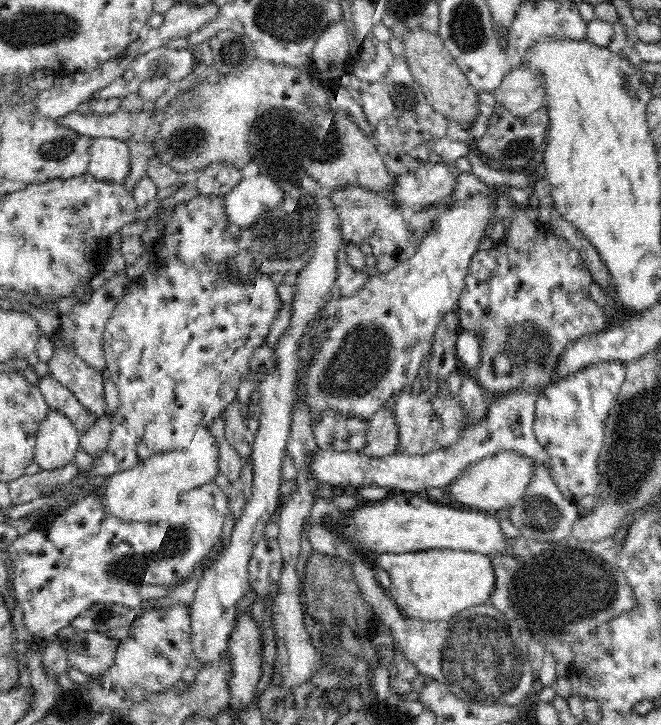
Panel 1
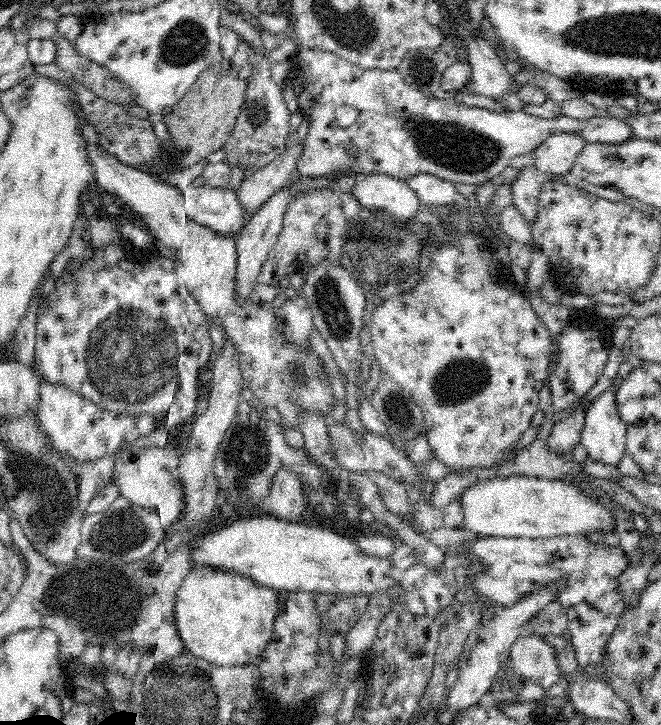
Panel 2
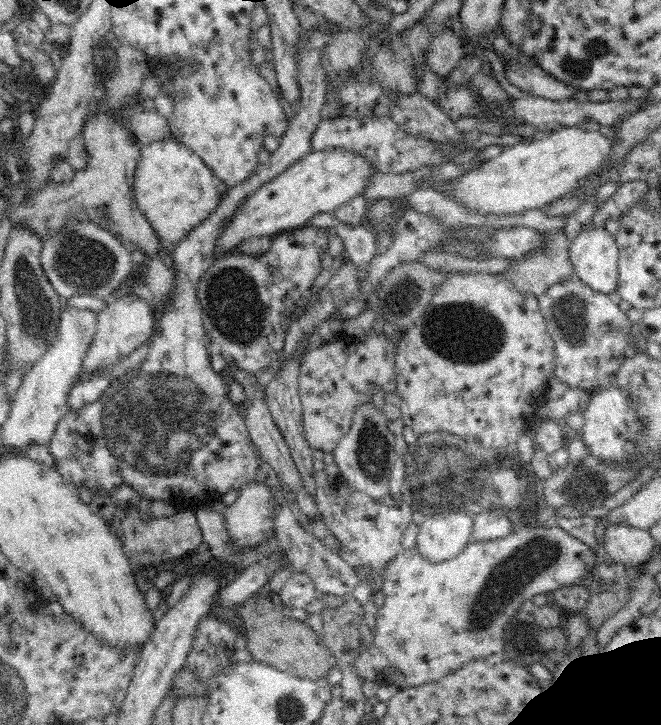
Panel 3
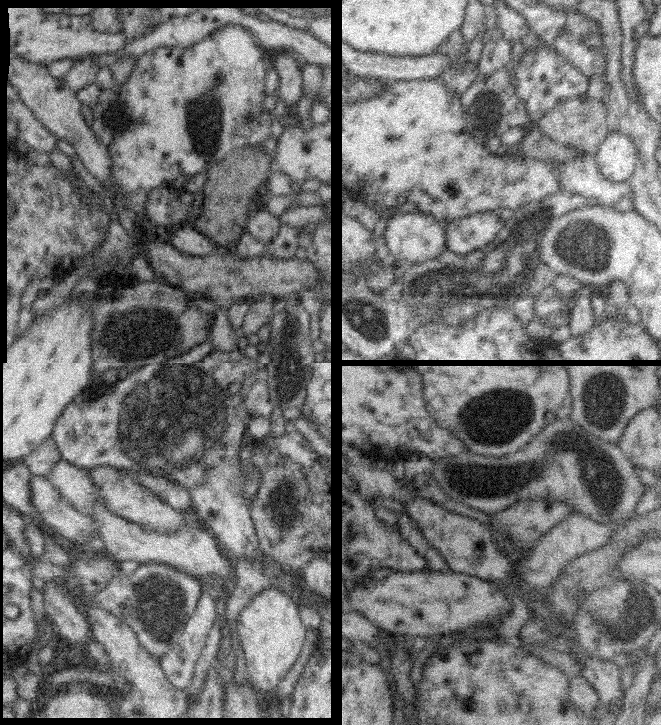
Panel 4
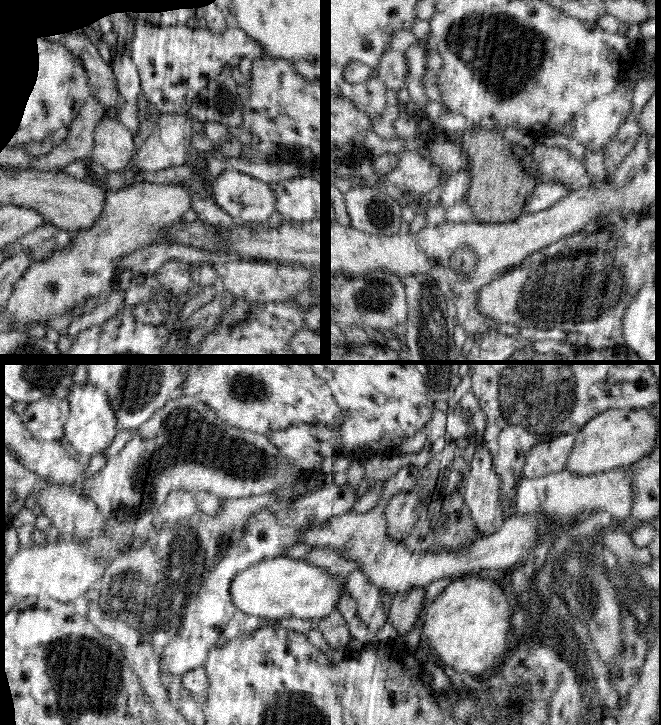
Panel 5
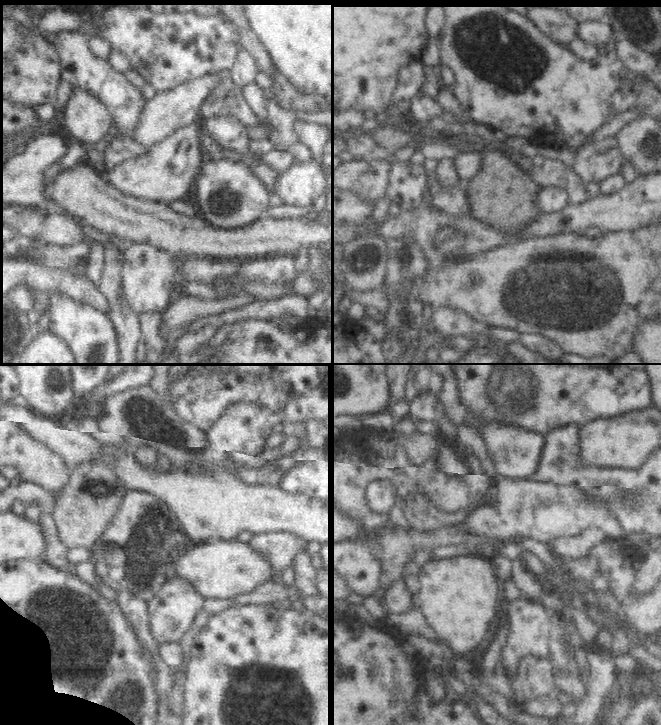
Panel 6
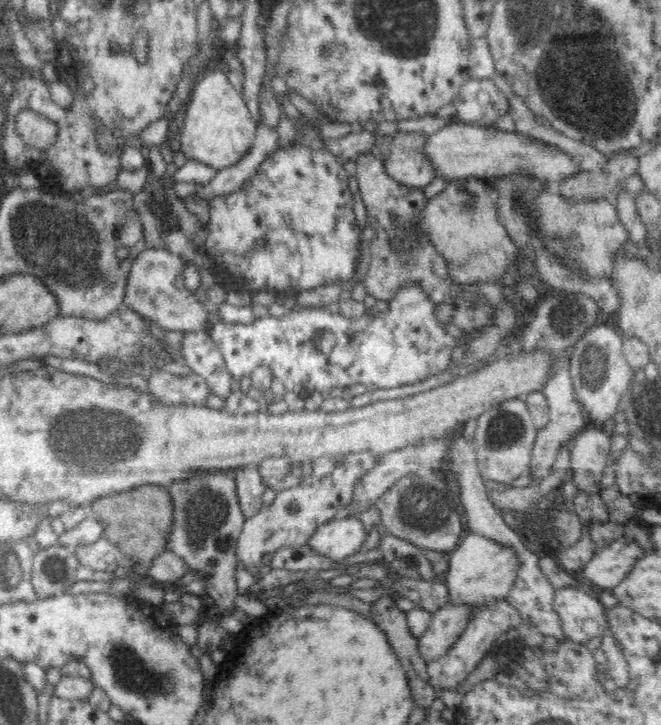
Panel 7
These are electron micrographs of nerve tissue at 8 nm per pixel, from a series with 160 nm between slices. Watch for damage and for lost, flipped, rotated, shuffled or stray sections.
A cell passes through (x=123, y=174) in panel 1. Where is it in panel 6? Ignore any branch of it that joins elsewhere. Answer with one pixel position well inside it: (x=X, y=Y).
(x=86, y=118)

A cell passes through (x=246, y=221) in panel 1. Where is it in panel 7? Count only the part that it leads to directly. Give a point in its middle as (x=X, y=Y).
(x=340, y=539)

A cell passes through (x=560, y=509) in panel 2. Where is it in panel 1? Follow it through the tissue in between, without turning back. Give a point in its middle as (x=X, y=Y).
(x=166, y=487)

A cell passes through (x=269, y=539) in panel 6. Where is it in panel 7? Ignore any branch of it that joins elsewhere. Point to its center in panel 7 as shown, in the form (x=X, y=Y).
(x=402, y=157)

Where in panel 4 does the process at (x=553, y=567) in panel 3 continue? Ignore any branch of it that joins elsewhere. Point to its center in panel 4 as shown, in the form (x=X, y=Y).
(x=408, y=143)

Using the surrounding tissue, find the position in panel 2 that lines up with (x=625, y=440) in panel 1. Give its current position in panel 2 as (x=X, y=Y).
(x=38, y=453)

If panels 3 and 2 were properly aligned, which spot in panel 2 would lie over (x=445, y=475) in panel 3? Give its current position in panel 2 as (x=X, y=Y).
(x=392, y=248)

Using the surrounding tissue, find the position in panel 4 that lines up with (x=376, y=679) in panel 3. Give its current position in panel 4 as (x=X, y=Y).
(x=323, y=118)

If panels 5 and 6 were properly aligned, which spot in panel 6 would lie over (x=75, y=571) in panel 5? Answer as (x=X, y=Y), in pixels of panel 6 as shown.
(x=53, y=533)

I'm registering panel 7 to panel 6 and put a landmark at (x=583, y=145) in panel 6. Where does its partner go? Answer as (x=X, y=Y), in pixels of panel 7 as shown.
(x=73, y=586)

